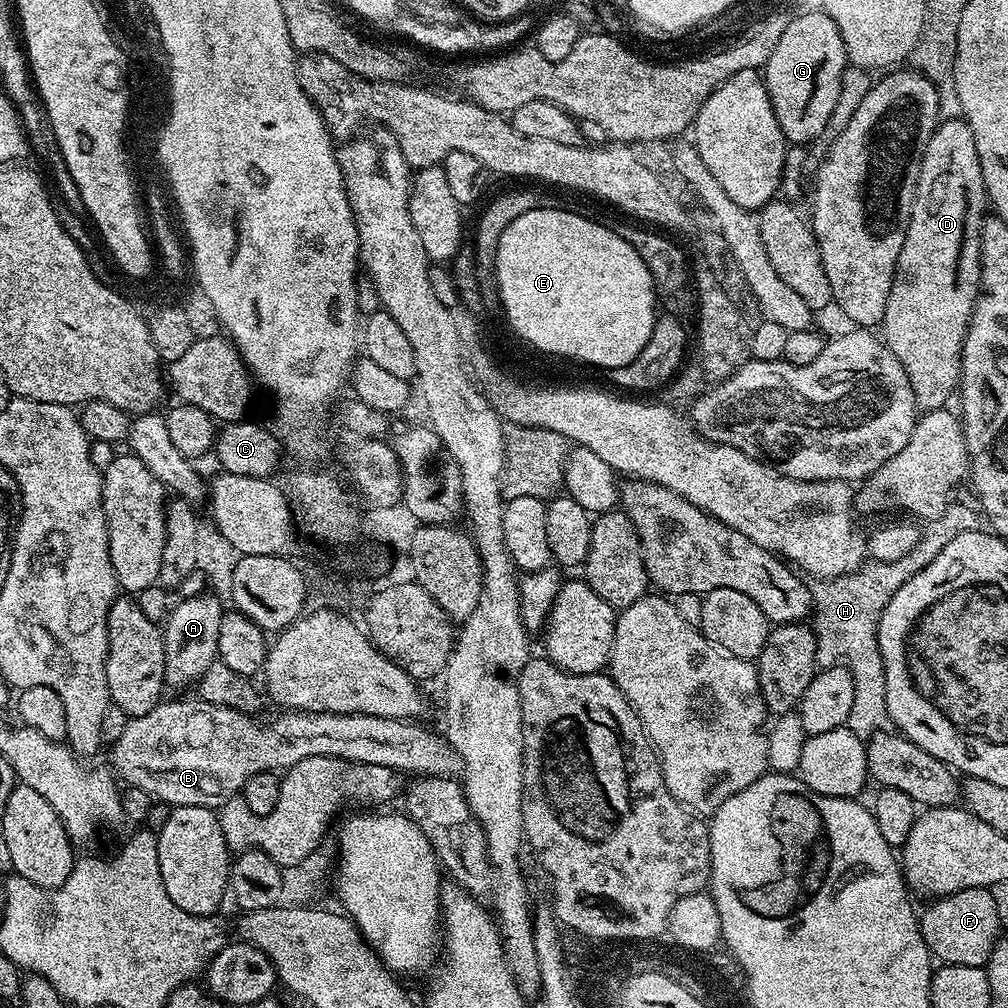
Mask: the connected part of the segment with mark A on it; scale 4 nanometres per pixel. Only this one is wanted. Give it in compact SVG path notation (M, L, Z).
M213 594L183 597L169 612L164 633L164 682L169 689L195 685L206 666L217 660L218 626L222 626L225 609Z

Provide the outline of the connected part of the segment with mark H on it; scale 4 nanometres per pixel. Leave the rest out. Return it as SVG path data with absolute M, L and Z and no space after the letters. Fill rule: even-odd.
M949 503L948 509L923 529L918 543L902 558L865 562L855 572L836 576L833 580L816 580L811 585L814 616L820 619L818 652L823 659L824 656L828 659L825 661L847 668L854 678L854 702L850 706L846 726L861 738L873 736L876 732L890 732L894 728L886 710L886 678L882 654L878 650L878 622L882 618L882 610L886 610L890 598L894 598L898 589L910 582L918 570L938 558L946 542L958 534L981 531L981 513L975 507L967 508L956 503Z

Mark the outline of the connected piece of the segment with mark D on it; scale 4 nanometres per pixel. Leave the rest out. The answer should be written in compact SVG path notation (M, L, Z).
M962 118L941 119L932 132L930 142L926 142L924 147L906 242L902 242L902 254L898 254L898 266L890 286L890 298L882 325L882 339L898 362L902 362L906 378L910 378L910 390L914 390L917 409L924 412L945 407L951 396L953 399L960 382L964 336L968 332L968 323L972 321L972 308L981 293L980 227L985 222L989 208L978 146L974 146L974 130L970 130Z

